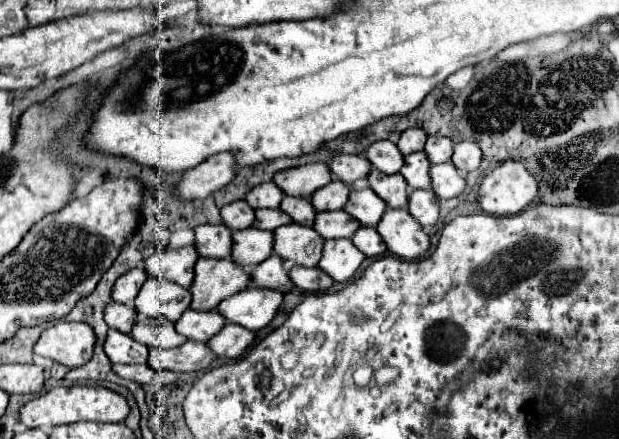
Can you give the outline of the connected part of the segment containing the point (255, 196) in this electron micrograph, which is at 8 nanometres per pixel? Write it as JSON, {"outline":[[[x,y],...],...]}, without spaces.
{"outline":[[[270,181],[270,183],[262,183],[262,185],[254,187],[252,191],[248,191],[244,201],[252,209],[258,209],[258,207],[280,207],[282,197],[284,197],[284,193]]]}

